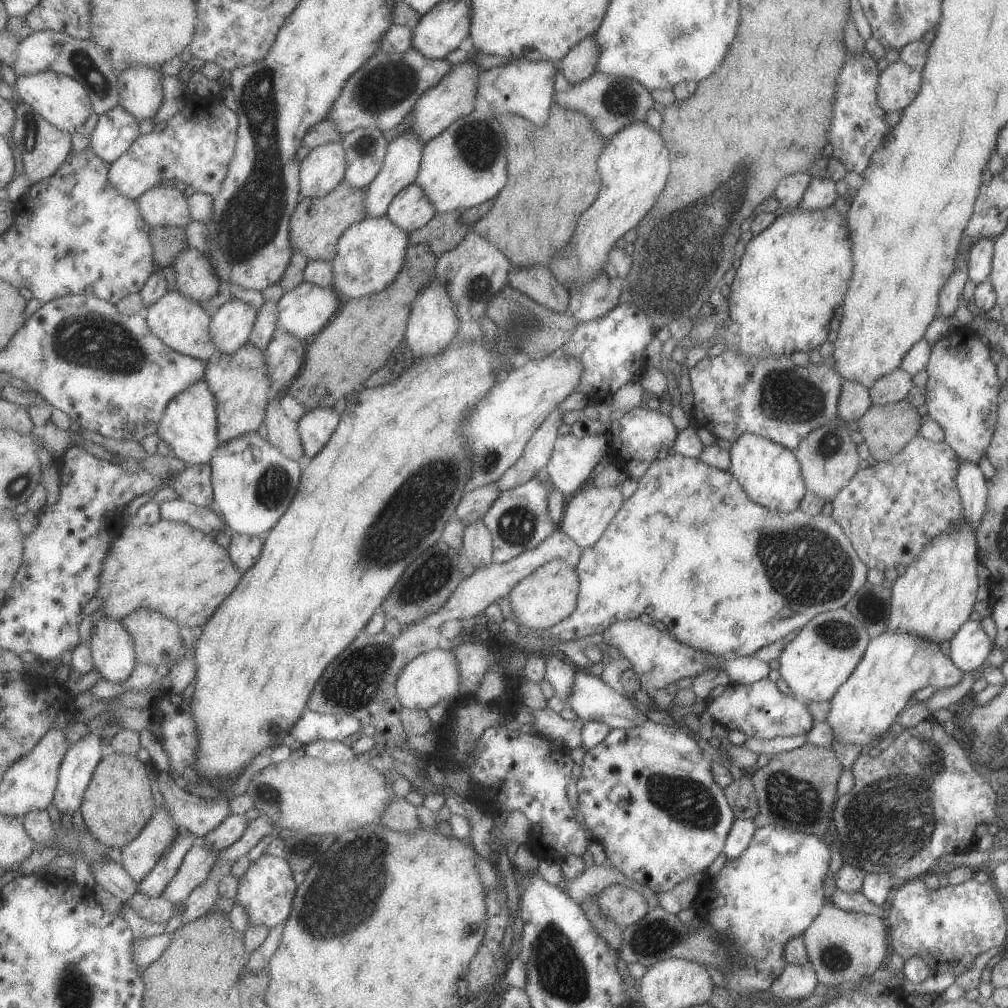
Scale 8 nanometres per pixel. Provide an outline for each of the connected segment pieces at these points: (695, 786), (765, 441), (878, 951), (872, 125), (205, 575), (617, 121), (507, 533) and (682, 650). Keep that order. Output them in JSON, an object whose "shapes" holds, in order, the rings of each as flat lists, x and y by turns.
{"shapes":[[[647,719,643,725,631,729,612,729,604,741,586,751,581,778,578,780,580,802,578,811,590,830,592,840,604,846,607,860,614,865,616,870,620,870,626,878,652,888,656,894,672,890,678,882,682,882,698,872,705,872,710,864,718,858,718,855,722,854,728,833,736,819,730,804,728,804,724,789,714,780,712,761,708,755,703,753,698,742,686,730,687,728,682,725,675,728,671,725,655,723,650,719]],[[744,433,730,448,730,474,740,482,744,492,765,509,789,513,799,508,806,496,806,484,795,451,758,434]],[[832,902,826,903,814,919,814,922,804,931,804,942,812,963,816,971,817,982,824,986,842,986,845,982,858,983,868,979,882,964,885,964,890,957,889,929,886,921,876,916,876,914,858,914,842,910]],[[865,52,860,56,847,54,834,94,832,124,829,132,829,142,834,146,832,157,840,160,847,171,861,175,870,166,872,154,882,147,884,138,890,136,892,129,886,124,887,112,880,108,876,98,880,75,878,63,869,53]],[[162,518,159,523,155,525,148,525,144,523,134,523,125,527,123,535,116,540,114,548,110,556,108,556,107,565,104,566,103,574,103,589,100,590,100,597,104,598,105,604,100,609,100,612,97,616,107,615,110,618,116,618,116,620,124,620,130,614,135,613,136,610,142,610,143,608,152,608,154,610,160,610,164,614,168,615,168,618,172,618,178,622,182,627,188,627,195,629,198,627,206,627,207,624,212,620,212,617,215,616,216,612,220,610,220,606,224,604,236,592,236,589,239,588,240,584,244,580,244,575,247,572,242,570,234,560,232,560,231,550,224,548,220,542,218,542,217,537,212,536,212,534,206,534,203,530,200,530,192,524,186,524,182,522,174,522,168,519]],[[561,68,556,80,555,100,558,104,568,106,568,110,588,114,592,118,592,126,596,126,596,132,602,134,606,140,610,140,614,134,618,134,632,122,646,122,646,114,654,106,651,91,635,79,616,78,595,70,592,72,592,78,575,84]],[[538,475,522,486,504,491,494,508,485,516,488,528,495,538,496,563,510,562,529,550,536,550,556,534,559,528,552,518,552,492,554,488]],[[640,619,623,620,611,624,598,640,614,646,632,664,631,669,640,676,641,686,647,690,664,689,681,678,701,675,711,668,706,653,686,646,669,632,661,632,654,625,646,625]]]}

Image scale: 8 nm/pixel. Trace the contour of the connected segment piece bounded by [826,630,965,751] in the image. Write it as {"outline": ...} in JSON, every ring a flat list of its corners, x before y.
{"outline":[[885,630,880,636,870,639,857,669,832,697,826,722,832,728,833,742,869,750,896,730,898,714,913,701,917,690,926,686,933,686,936,690,956,686,964,675,936,642,906,632]]}

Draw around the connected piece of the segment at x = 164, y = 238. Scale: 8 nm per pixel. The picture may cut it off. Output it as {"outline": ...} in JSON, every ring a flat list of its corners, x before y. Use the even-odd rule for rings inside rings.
{"outline":[[154,227,152,240,155,243,159,269,174,266,178,254,191,247,186,236,186,227]]}

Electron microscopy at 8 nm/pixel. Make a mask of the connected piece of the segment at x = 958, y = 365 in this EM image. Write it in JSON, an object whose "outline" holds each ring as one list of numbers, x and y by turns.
{"outline":[[968,329,957,330,932,345,927,364,928,381,926,408,928,416,938,422,945,432,945,441,960,458,978,466,988,452,992,435,996,432,1001,384,997,364,990,358,990,350]]}

